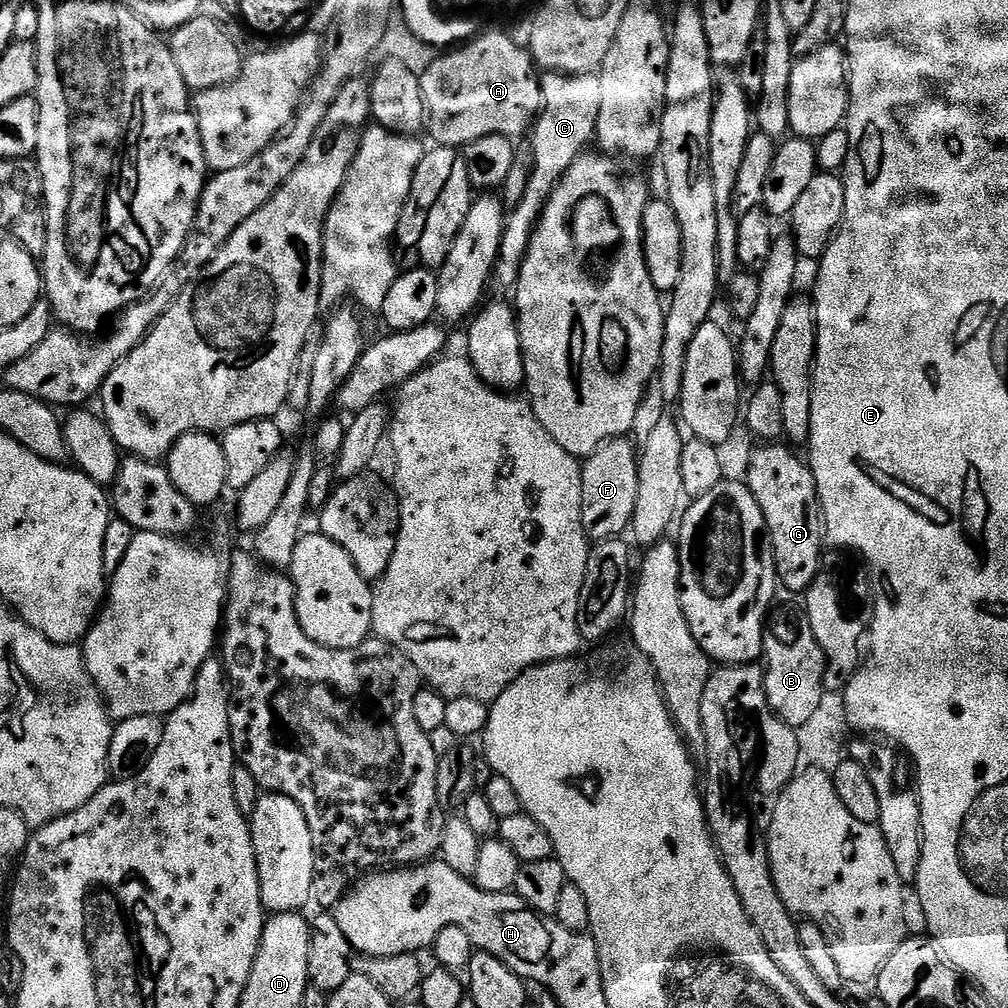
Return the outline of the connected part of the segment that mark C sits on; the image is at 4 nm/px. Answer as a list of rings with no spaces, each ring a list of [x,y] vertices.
[[[549,72],[543,75],[540,89],[544,104],[540,107],[540,114],[536,117],[536,123],[530,132],[532,173],[522,202],[518,202],[518,206],[507,213],[500,243],[500,259],[497,260],[494,269],[495,283],[498,282],[508,289],[515,285],[516,279],[520,276],[520,267],[530,246],[532,232],[540,222],[550,194],[558,186],[566,170],[570,170],[573,162],[579,156],[583,156],[593,143],[598,126],[598,109],[602,99],[602,82],[599,75],[565,76],[560,72]]]

